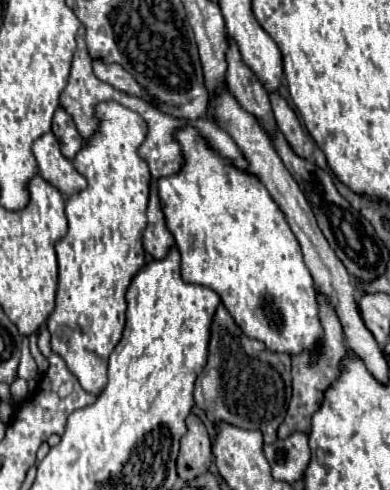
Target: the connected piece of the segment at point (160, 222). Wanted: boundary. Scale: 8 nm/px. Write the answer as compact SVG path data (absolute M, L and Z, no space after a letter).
M151 181L147 221L149 221L147 229L143 231L143 247L153 259L163 259L169 247L175 243L175 239L171 231L165 227L165 215L161 211L161 203L157 195L157 181Z

